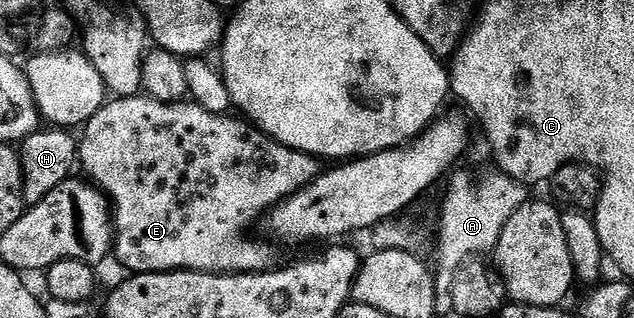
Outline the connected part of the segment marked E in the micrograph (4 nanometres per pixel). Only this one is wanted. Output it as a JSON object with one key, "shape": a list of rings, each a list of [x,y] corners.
{"shape":[[[138,93],[110,98],[85,124],[79,135],[79,167],[111,204],[111,255],[126,267],[126,272],[236,273],[267,271],[274,266],[272,249],[245,235],[245,230],[288,195],[312,183],[322,174],[323,163],[283,146],[244,118],[233,118],[232,114],[207,113],[192,101],[164,103]]]}

